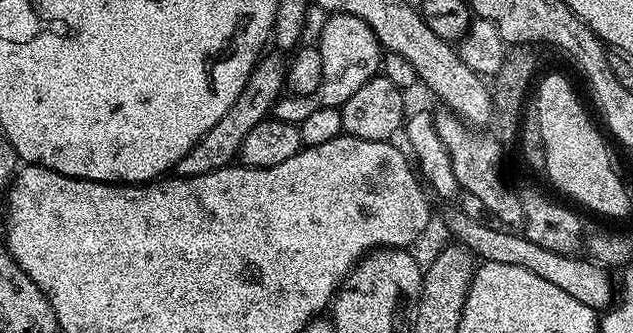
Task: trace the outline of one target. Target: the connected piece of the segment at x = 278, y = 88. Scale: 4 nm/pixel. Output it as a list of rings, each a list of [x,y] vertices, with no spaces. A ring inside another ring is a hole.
[[[260,57],[255,63],[249,80],[245,80],[245,88],[241,88],[241,96],[233,100],[233,108],[229,108],[229,112],[225,112],[225,116],[221,116],[221,120],[217,120],[217,124],[213,124],[213,128],[209,128],[209,132],[205,132],[205,136],[197,140],[193,148],[185,152],[185,156],[181,156],[174,169],[178,177],[192,178],[232,165],[238,159],[240,148],[245,144],[245,136],[249,136],[249,132],[253,132],[257,124],[268,121],[275,103],[285,90],[285,66],[277,59],[267,57]]]

